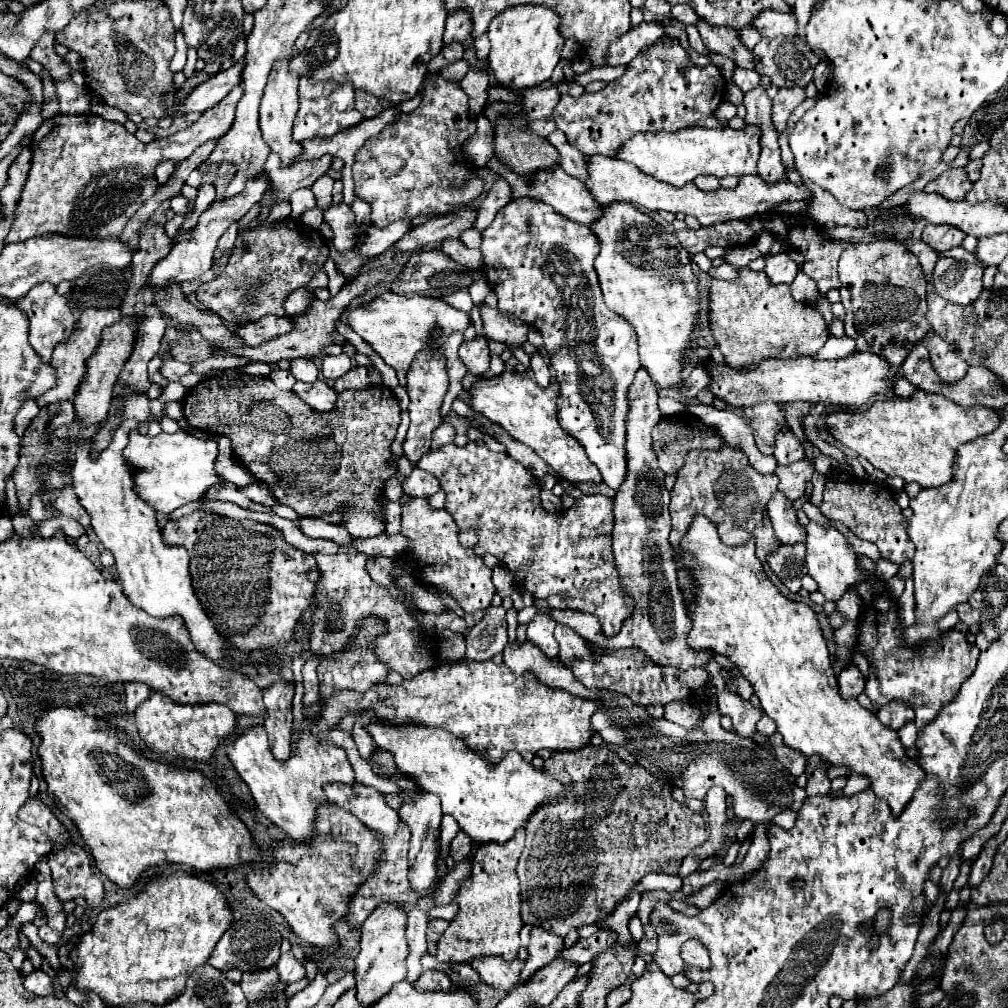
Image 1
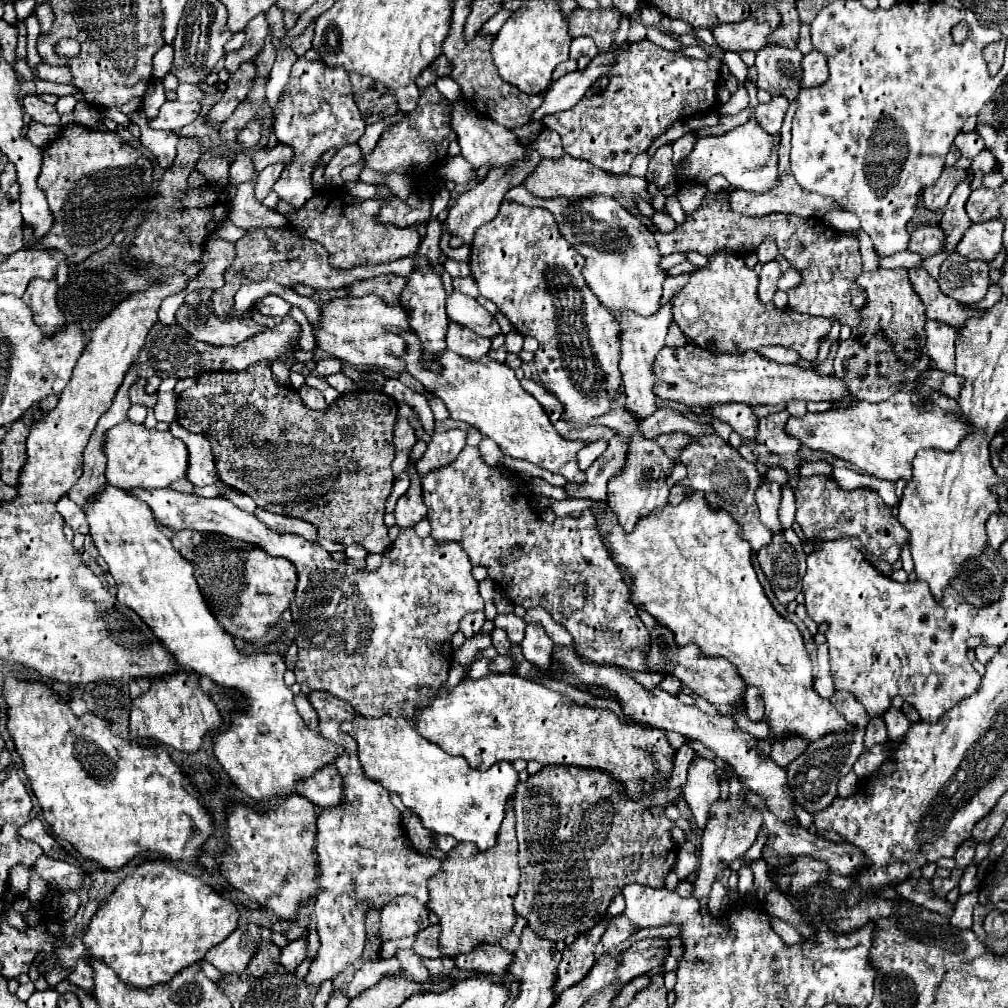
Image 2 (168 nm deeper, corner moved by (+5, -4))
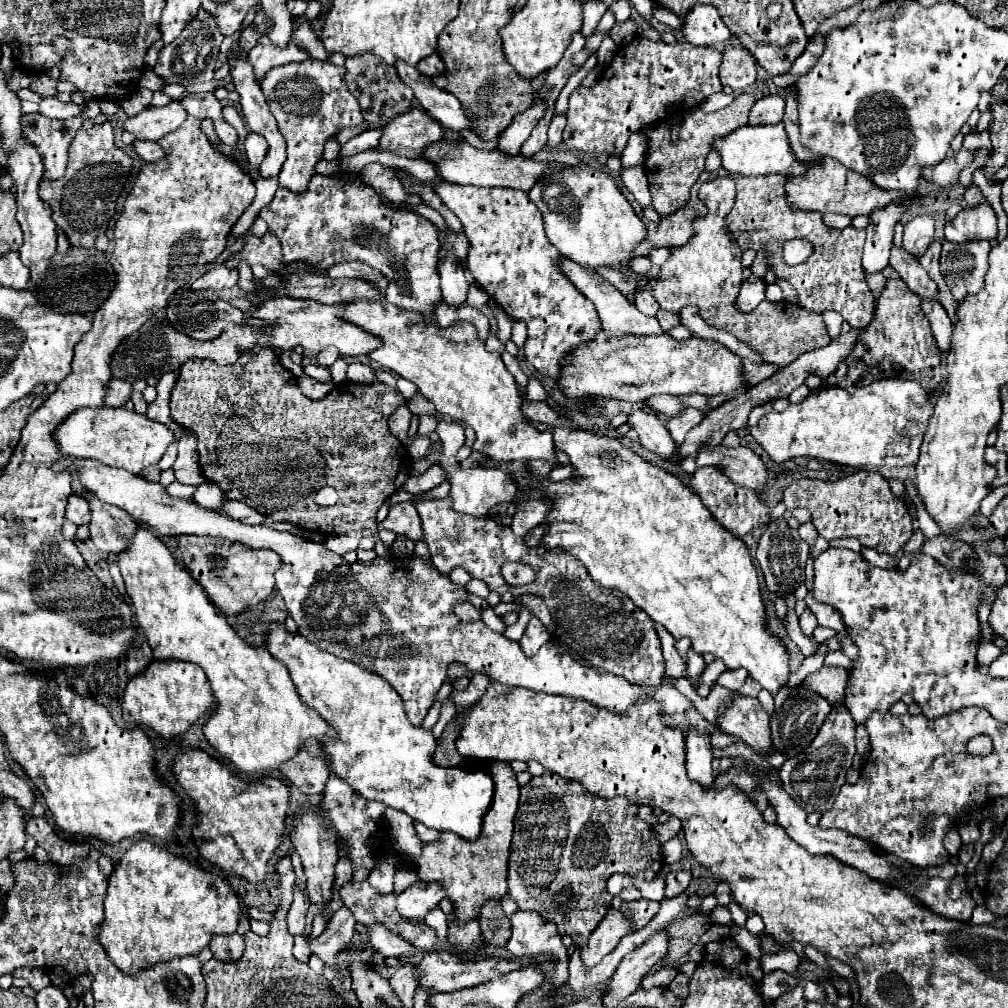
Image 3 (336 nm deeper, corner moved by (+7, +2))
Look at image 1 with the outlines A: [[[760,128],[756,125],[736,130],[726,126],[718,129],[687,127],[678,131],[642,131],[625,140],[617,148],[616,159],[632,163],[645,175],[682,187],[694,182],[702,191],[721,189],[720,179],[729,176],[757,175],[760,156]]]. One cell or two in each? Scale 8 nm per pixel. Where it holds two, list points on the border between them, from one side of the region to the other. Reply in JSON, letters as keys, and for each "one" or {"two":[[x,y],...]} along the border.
{"A":{"two":[[720,178],[712,174],[700,174],[694,181]]}}

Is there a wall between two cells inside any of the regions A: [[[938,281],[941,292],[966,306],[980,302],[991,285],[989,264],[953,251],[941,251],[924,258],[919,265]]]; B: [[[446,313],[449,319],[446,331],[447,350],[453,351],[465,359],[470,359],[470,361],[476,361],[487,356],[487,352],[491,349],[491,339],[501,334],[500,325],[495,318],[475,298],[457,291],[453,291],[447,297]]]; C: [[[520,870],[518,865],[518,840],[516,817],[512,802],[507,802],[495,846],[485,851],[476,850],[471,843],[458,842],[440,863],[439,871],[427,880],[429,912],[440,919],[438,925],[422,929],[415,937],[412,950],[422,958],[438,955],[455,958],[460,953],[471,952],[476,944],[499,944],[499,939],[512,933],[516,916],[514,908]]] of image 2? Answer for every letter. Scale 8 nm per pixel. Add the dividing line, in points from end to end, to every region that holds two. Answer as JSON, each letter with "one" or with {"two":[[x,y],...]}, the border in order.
{"A":{"two":[[955,252],[940,265],[938,280]]},"B":{"two":[[449,320],[455,320],[470,328],[476,334],[487,336],[490,339]]},"C":{"two":[[439,925],[439,935],[437,937],[439,954]]}}

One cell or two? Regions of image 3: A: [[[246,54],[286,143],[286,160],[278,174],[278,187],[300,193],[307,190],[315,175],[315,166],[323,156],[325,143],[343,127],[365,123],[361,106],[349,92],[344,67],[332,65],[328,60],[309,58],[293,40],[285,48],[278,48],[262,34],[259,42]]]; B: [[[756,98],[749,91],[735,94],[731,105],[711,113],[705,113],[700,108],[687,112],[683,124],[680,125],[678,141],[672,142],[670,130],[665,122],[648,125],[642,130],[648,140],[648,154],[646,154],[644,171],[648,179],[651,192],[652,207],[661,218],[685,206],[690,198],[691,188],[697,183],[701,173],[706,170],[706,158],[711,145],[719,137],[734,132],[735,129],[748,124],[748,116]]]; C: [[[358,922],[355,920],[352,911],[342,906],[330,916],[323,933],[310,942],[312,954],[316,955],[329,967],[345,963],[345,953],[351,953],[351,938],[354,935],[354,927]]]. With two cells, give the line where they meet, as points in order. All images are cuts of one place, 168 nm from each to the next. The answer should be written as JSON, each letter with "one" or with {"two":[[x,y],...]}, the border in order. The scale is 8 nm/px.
{"A":{"two":[[308,58],[273,66],[259,81]]},"B":"one","C":"one"}

